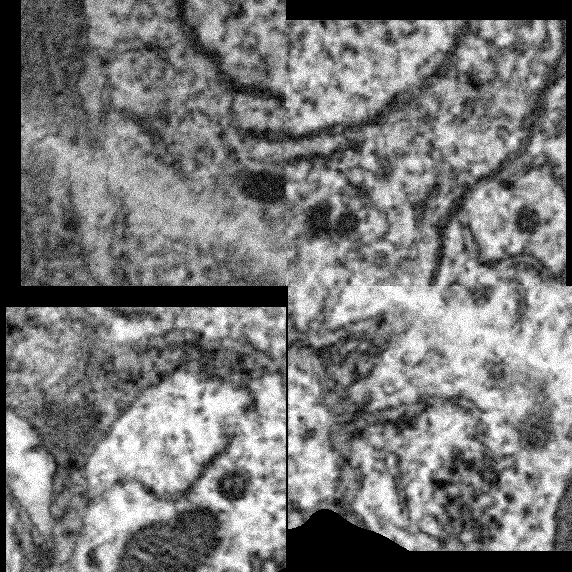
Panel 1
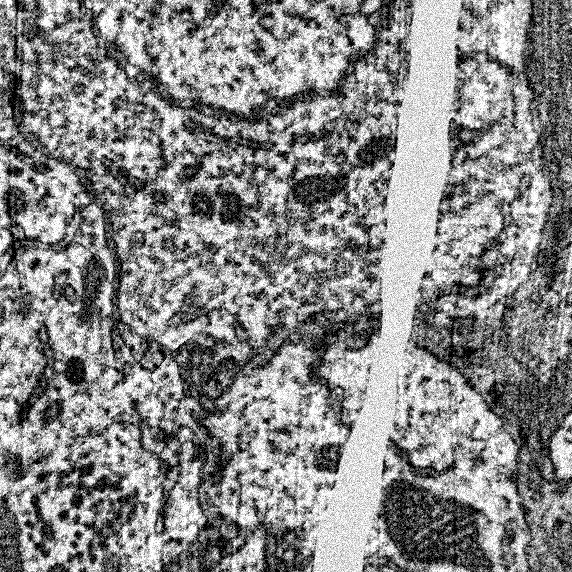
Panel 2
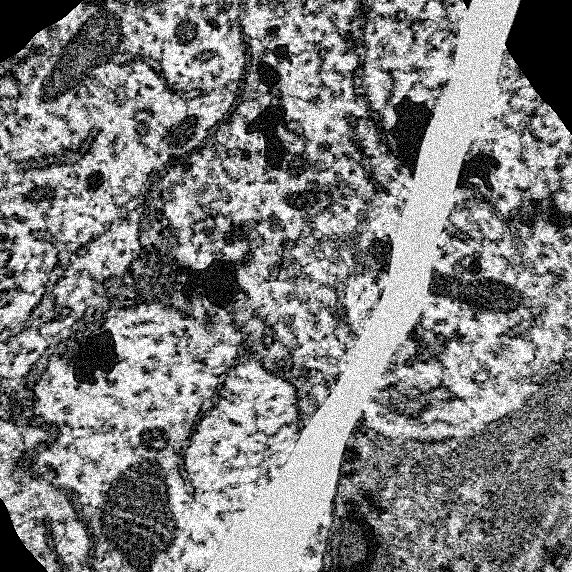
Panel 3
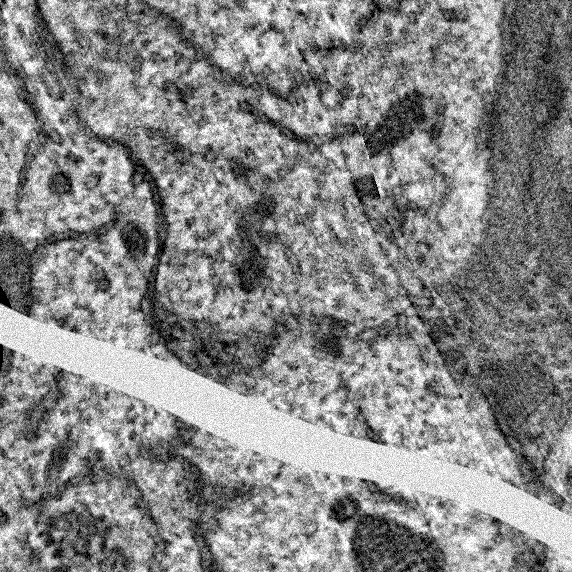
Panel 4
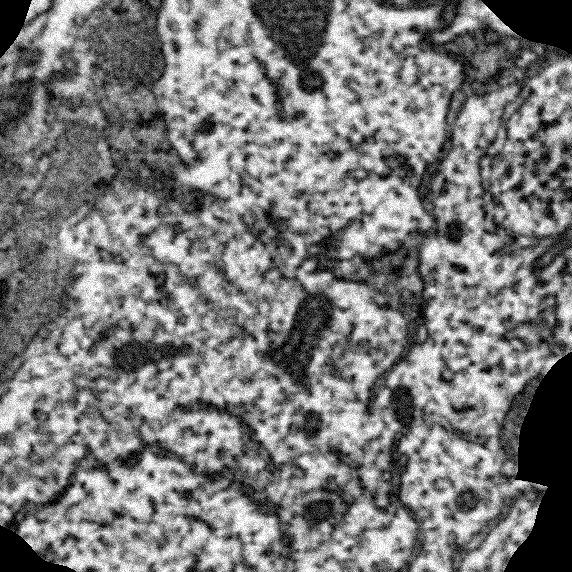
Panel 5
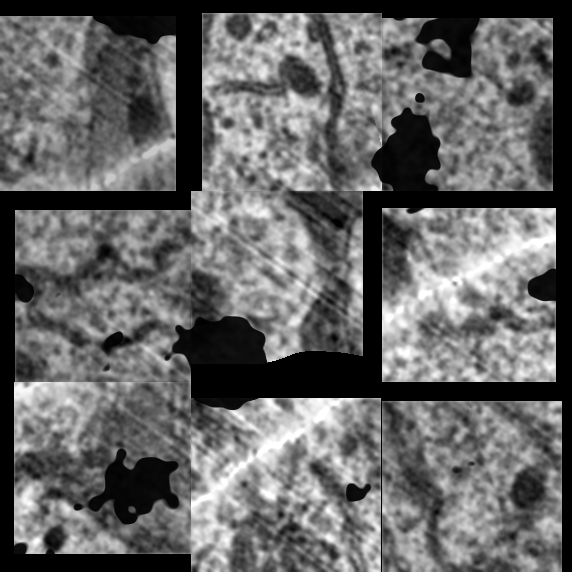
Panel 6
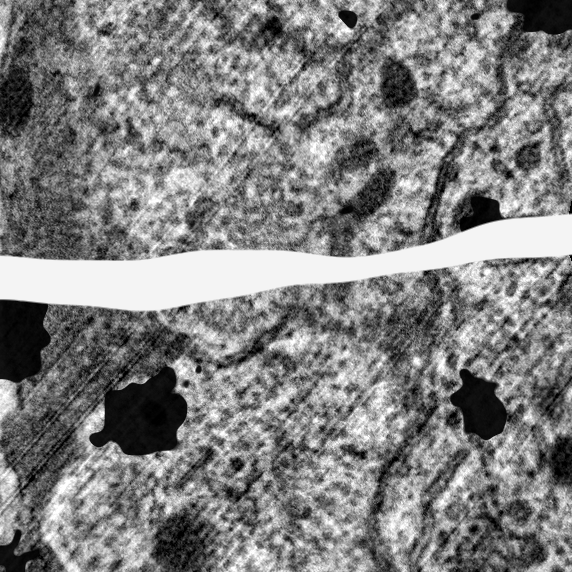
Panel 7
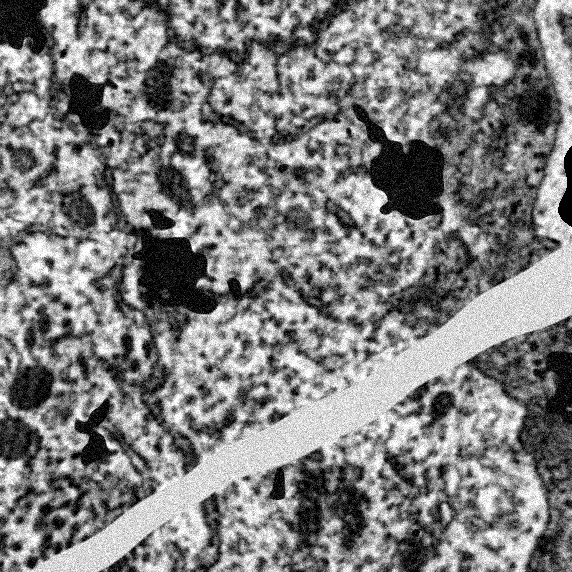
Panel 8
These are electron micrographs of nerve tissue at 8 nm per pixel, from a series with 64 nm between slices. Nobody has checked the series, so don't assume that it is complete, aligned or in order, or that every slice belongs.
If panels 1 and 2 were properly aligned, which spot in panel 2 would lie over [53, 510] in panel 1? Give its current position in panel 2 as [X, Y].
[545, 487]

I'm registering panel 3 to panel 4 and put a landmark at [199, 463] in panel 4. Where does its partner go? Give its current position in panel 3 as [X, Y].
[112, 305]

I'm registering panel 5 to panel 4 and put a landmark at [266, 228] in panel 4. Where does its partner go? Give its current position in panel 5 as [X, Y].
[280, 342]

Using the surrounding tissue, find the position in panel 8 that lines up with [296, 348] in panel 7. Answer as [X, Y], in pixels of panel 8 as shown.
[283, 315]

